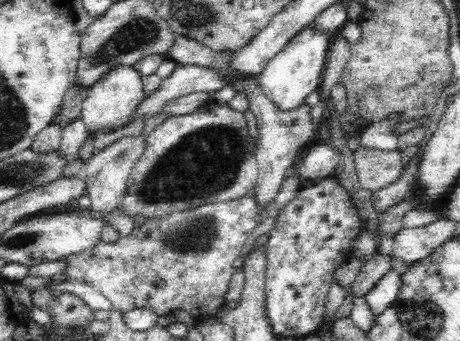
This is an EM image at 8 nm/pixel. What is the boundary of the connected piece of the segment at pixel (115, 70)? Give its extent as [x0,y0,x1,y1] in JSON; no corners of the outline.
[81,65,145,133]

